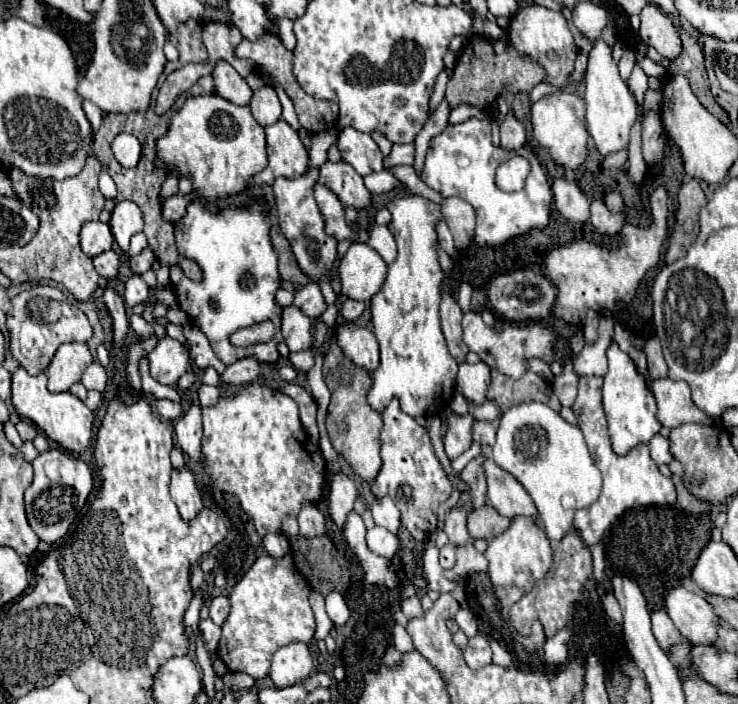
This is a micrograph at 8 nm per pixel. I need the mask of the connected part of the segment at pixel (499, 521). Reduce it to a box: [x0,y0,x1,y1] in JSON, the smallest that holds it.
[468,506,510,542]

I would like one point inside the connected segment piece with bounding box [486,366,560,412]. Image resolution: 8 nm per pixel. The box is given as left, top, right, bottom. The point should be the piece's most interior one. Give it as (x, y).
(507, 392)

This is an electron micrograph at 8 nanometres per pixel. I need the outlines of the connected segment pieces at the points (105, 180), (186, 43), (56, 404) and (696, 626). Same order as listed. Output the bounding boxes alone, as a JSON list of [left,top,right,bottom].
[[98,168,116,200],[168,20,208,64],[12,368,94,456],[664,586,720,644]]

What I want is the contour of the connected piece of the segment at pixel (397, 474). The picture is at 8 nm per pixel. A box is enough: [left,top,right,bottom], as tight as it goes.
[372,398,452,542]

